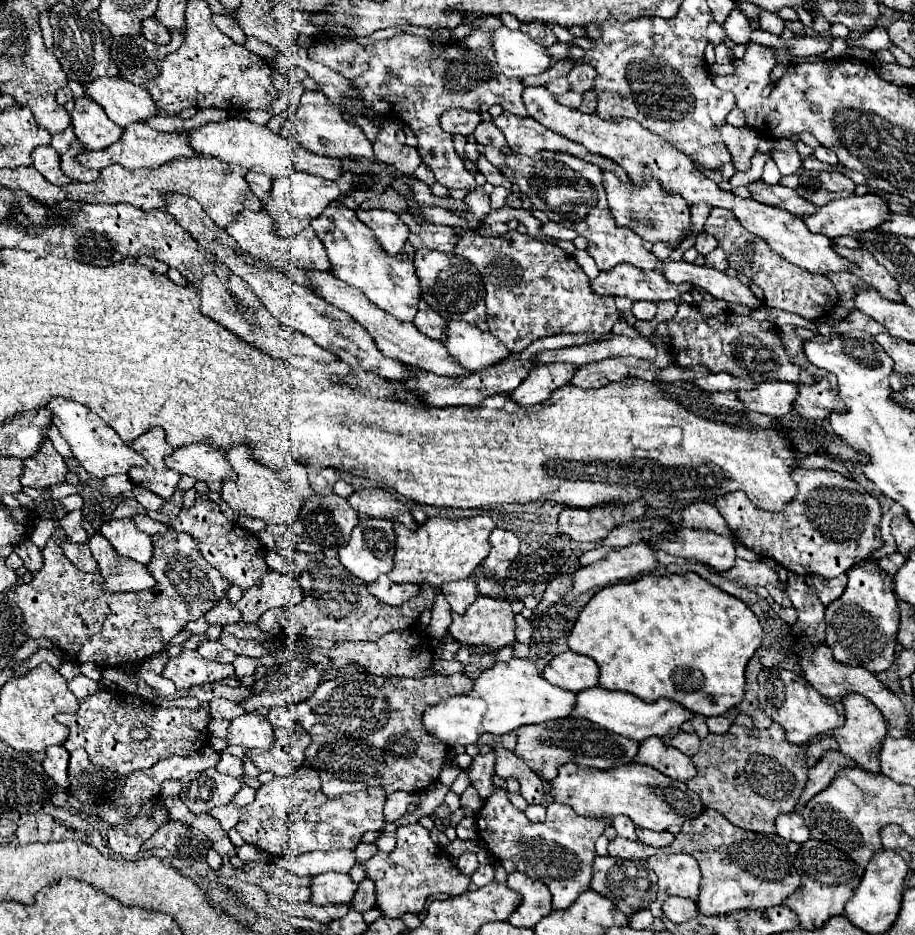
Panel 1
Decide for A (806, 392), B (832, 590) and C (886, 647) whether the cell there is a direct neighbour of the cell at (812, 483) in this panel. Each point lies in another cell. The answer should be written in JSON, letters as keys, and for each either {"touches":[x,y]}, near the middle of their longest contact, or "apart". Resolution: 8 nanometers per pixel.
{"A":"apart","B":{"touches":[824,575]},"C":{"touches":[855,564]}}

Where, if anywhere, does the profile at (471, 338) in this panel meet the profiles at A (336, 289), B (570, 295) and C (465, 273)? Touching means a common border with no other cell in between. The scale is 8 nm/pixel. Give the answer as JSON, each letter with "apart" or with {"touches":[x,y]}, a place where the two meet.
{"A":{"touches":[453,358]},"B":{"touches":[500,341]},"C":{"touches":[462,322]}}

